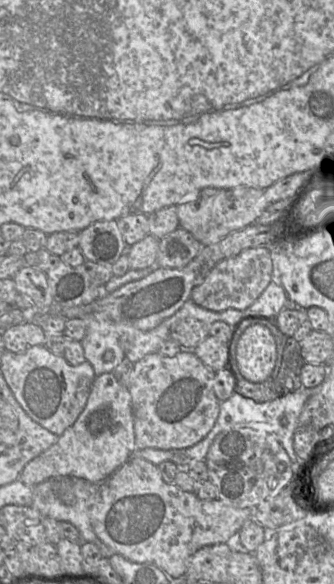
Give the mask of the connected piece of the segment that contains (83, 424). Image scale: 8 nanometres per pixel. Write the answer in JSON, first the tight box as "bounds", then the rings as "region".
{"bounds":[19,373,136,485],"region":[[[112,373],[95,377],[83,411],[73,425],[61,434],[56,443],[26,464],[19,478],[26,485],[37,485],[54,477],[78,477],[100,484],[126,463],[136,450],[131,396]]]}

